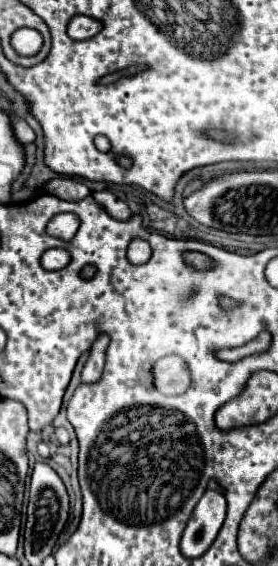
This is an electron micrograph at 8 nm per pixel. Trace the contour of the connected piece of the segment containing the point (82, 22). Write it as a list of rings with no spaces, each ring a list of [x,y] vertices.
[[[78,16],[78,18],[72,18],[72,22],[70,22],[70,26],[68,26],[68,34],[74,32],[74,28],[100,28],[100,22],[94,20],[94,18]]]

